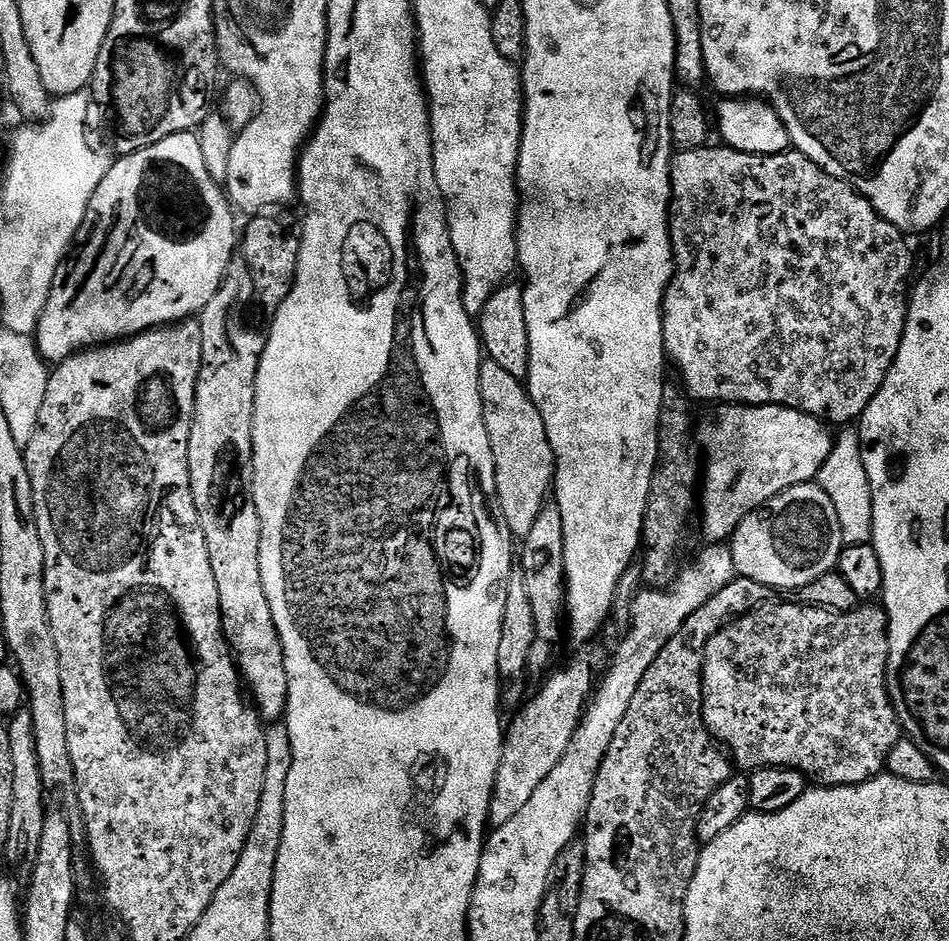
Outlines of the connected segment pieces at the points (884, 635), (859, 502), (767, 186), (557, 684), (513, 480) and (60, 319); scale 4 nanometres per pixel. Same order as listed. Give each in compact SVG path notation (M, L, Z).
M868 602L864 608L849 607L846 612L831 612L829 608L811 608L808 603L771 604L765 603L752 612L726 623L715 632L704 651L704 725L717 744L730 753L735 767L740 770L758 768L793 768L809 781L820 786L861 784L885 771L891 748L902 737L901 717L894 710L888 696L888 615L883 607Z
M844 430L832 441L830 458L822 466L818 483L826 490L826 498L834 502L834 511L838 514L838 526L842 526L842 538L845 544L867 544L874 530L874 502L870 490L870 478L866 478L866 466L862 462L860 434L856 430Z
M705 146L703 148L695 148L694 150L686 150L685 152L677 151L673 155L670 169L672 174L672 207L670 209L668 228L672 232L674 271L672 273L672 283L668 285L668 293L664 296L664 350L671 367L673 364L680 371L681 381L679 380L679 383L693 401L720 400L719 403L721 405L777 404L778 406L786 406L787 408L797 408L799 412L817 416L819 420L825 421L832 426L835 426L835 424L848 426L851 425L848 424L851 420L852 423L859 421L861 414L866 410L866 406L870 406L874 394L878 394L878 390L882 386L882 382L886 378L886 374L898 354L898 346L902 342L902 334L908 321L910 285L914 280L914 275L912 276L912 248L908 245L909 237L901 232L898 226L886 222L886 218L882 218L878 214L878 210L874 210L874 206L861 192L857 192L855 188L851 188L846 182L842 182L838 178L826 174L826 170L822 170L817 164L810 162L810 158L806 158L801 152L789 150L779 152L773 156L755 156L749 152L739 152L727 146L719 146L720 148L712 147Z
M576 656L561 672L555 672L543 681L545 684L540 693L519 709L521 712L513 718L512 725L507 725L504 748L500 752L494 778L492 800L488 804L488 823L492 828L502 826L502 822L510 822L510 818L514 818L514 814L518 814L518 810L530 802L534 790L542 786L542 778L546 778L546 774L558 766L574 738L588 701L594 695L598 684L594 657Z
M489 358L480 361L478 386L482 394L486 430L490 434L490 450L494 450L494 500L503 527L513 537L522 538L530 534L535 519L553 491L556 479L556 459L546 434L546 422L542 422L542 414L538 406L534 406L522 380Z
M195 131L179 132L173 136L167 136L162 138L162 142L154 142L136 152L121 155L119 159L120 161L116 165L113 163L109 167L107 174L98 186L98 190L92 195L92 201L88 204L92 233L88 233L88 230L81 231L78 237L80 253L77 256L72 254L65 258L54 274L54 286L50 290L46 310L34 333L39 353L45 361L59 362L76 355L81 350L91 350L97 346L126 340L129 336L138 336L142 332L149 332L152 328L163 328L165 324L178 324L182 320L195 317L206 306L206 302L210 302L210 298L214 298L214 294L226 274L226 266L232 261L232 257L237 251L237 213L234 211L225 189L216 184L214 178L210 178L210 170L206 170L206 162L202 159L202 146L198 146Z

